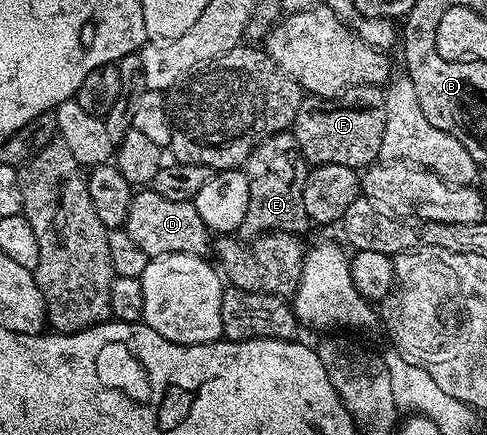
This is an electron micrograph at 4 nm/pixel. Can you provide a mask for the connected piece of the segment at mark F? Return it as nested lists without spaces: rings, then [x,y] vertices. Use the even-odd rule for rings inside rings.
[[[360,86],[348,88],[334,98],[308,95],[303,99],[295,115],[293,134],[308,165],[332,164],[363,170],[380,159],[387,110],[382,103],[375,104],[367,92]]]

